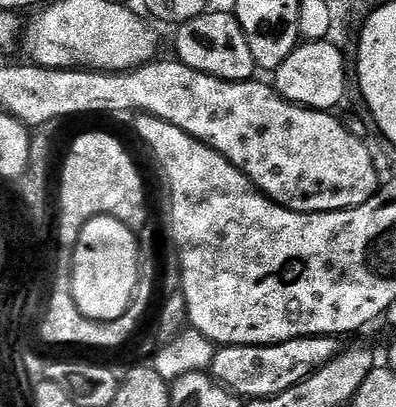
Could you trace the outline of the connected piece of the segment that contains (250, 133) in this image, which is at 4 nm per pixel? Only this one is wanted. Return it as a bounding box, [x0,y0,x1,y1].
[185,67,379,210]

